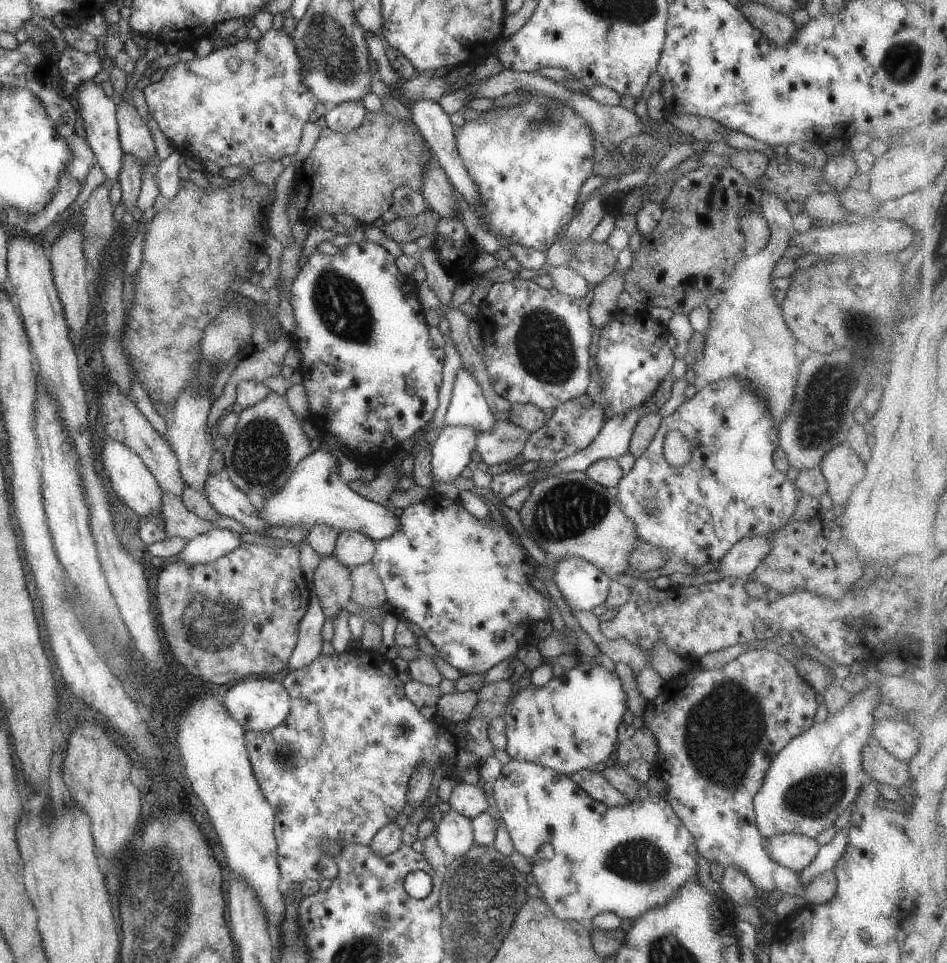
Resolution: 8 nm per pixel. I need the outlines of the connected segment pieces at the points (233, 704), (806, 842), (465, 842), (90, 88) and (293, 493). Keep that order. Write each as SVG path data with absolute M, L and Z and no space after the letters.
M257 676L246 680L242 679L241 682L229 688L225 695L226 700L222 700L222 702L228 710L228 714L234 716L234 720L240 726L244 726L246 731L270 732L290 714L290 696L288 696L286 688L282 686L280 679L273 680Z
M780 833L766 839L765 849L776 864L799 873L814 860L820 846L806 835Z
M454 809L446 812L440 820L436 836L440 848L456 858L466 855L475 845L472 819Z
M88 80L77 86L77 102L86 132L86 140L95 154L95 162L102 168L108 185L111 182L118 182L120 168L122 168L123 150L117 123L117 99L107 96L101 84Z
M321 448L313 450L298 462L294 472L286 480L286 484L276 494L272 494L270 498L264 500L262 508L258 510L258 516L262 520L266 520L266 524L270 527L308 526L310 528L314 524L326 524L326 526L332 526L340 531L356 530L356 532L362 532L368 538L378 542L390 538L400 528L400 518L394 514L394 509L366 500L354 492L348 486L348 482L340 477L339 461L330 452Z

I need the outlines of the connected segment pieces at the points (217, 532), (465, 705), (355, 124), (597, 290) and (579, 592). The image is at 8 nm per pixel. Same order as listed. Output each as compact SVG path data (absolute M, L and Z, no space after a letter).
M214 528L189 540L179 553L186 564L206 564L237 549L243 542L242 535L225 528Z
M475 692L442 694L437 704L437 718L444 722L464 722L471 717L472 709L478 700Z
M350 100L335 106L329 106L329 111L324 116L326 126L334 132L346 134L358 128L366 116L366 107L363 100Z
M614 269L604 281L592 288L594 298L588 308L588 314L593 326L602 330L606 322L614 320L614 315L618 311L618 297L624 291L624 282L625 277Z
M568 556L564 560L556 561L555 568L553 580L574 616L573 611L590 611L607 602L611 578L605 572L602 572L598 566L594 566L592 562L586 562L578 556Z

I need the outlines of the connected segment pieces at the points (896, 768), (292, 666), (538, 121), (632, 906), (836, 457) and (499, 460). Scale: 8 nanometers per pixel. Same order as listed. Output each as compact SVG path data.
M871 742L863 748L862 768L865 776L907 793L911 782L909 763L898 760L878 744Z
M314 591L311 592L308 610L298 624L296 646L290 655L287 671L301 669L310 664L322 651L322 626L325 614L320 606L320 600Z
M533 96L516 106L494 108L480 113L476 120L462 122L456 118L456 152L462 158L472 182L482 198L478 206L471 206L478 226L510 244L524 244L524 248L546 251L566 232L566 227L575 215L575 201L582 184L594 175L593 132L572 108L552 100Z
M510 759L506 764L502 765L500 774L496 777L492 786L494 800L499 814L503 821L505 829L508 831L512 839L514 848L522 856L526 856L532 864L532 876L536 880L536 885L543 892L543 899L550 906L552 913L556 914L560 920L578 921L579 923L589 923L594 916L603 912L610 912L616 914L621 919L628 918L628 920L636 919L642 916L644 912L656 906L664 906L668 900L672 900L678 890L688 884L697 880L697 848L696 841L690 831L678 819L678 816L671 808L671 804L663 798L649 796L644 800L638 799L624 806L610 807L604 803L592 798L583 788L580 788L570 775L557 773L551 768L537 765L536 763L518 759Z
M848 441L834 446L820 462L822 474L826 477L828 494L836 506L836 514L844 514L846 502L854 486L866 474L865 464L856 455Z
M496 419L491 431L478 433L476 450L488 466L510 462L524 450L530 435L511 421Z

